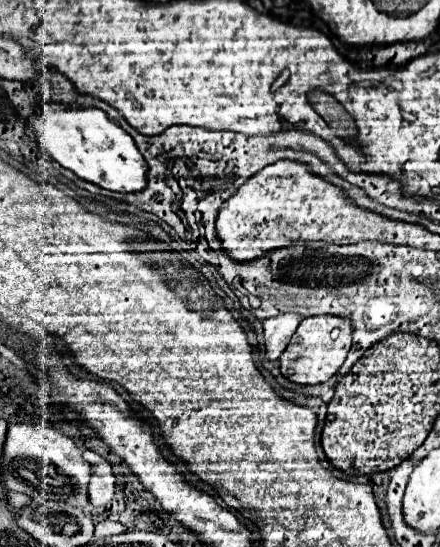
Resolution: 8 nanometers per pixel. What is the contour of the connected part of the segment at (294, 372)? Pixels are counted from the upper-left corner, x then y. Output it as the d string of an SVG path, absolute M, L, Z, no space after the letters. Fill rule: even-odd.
M320 315L304 319L296 333L292 335L286 351L280 355L280 373L298 385L318 385L326 383L342 367L350 345L352 345L352 325L348 319L336 319L334 315Z

